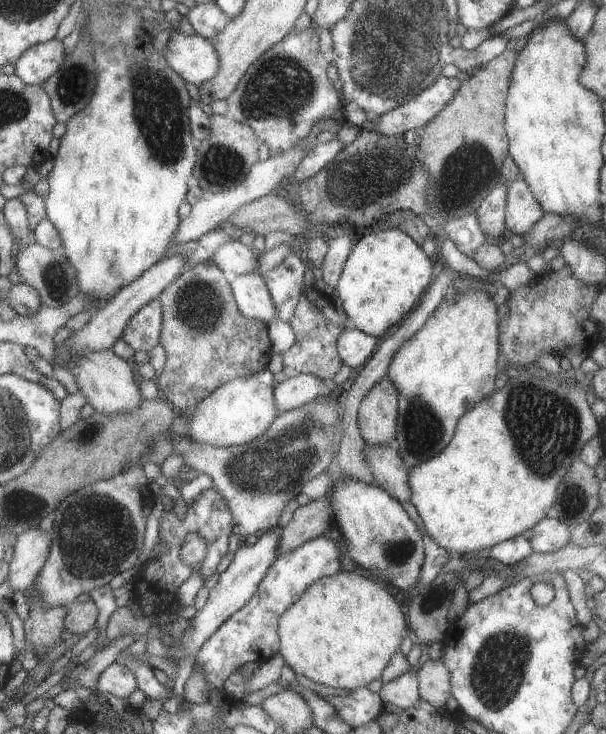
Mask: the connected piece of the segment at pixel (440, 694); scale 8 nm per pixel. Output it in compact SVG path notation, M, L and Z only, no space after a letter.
M427 659L416 671L419 695L435 707L445 707L451 696L451 676L440 659Z

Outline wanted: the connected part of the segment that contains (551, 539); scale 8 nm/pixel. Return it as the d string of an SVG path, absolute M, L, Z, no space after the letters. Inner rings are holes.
M546 516L534 526L534 535L529 539L536 553L553 553L569 544L570 527L562 521Z

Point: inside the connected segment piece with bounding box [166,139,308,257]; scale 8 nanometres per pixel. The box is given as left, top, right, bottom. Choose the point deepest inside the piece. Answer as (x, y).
(209, 214)

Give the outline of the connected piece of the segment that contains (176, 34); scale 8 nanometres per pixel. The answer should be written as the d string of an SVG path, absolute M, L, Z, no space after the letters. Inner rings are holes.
M172 30L172 40L164 51L169 63L197 87L216 79L221 71L221 54L213 39L201 34Z

